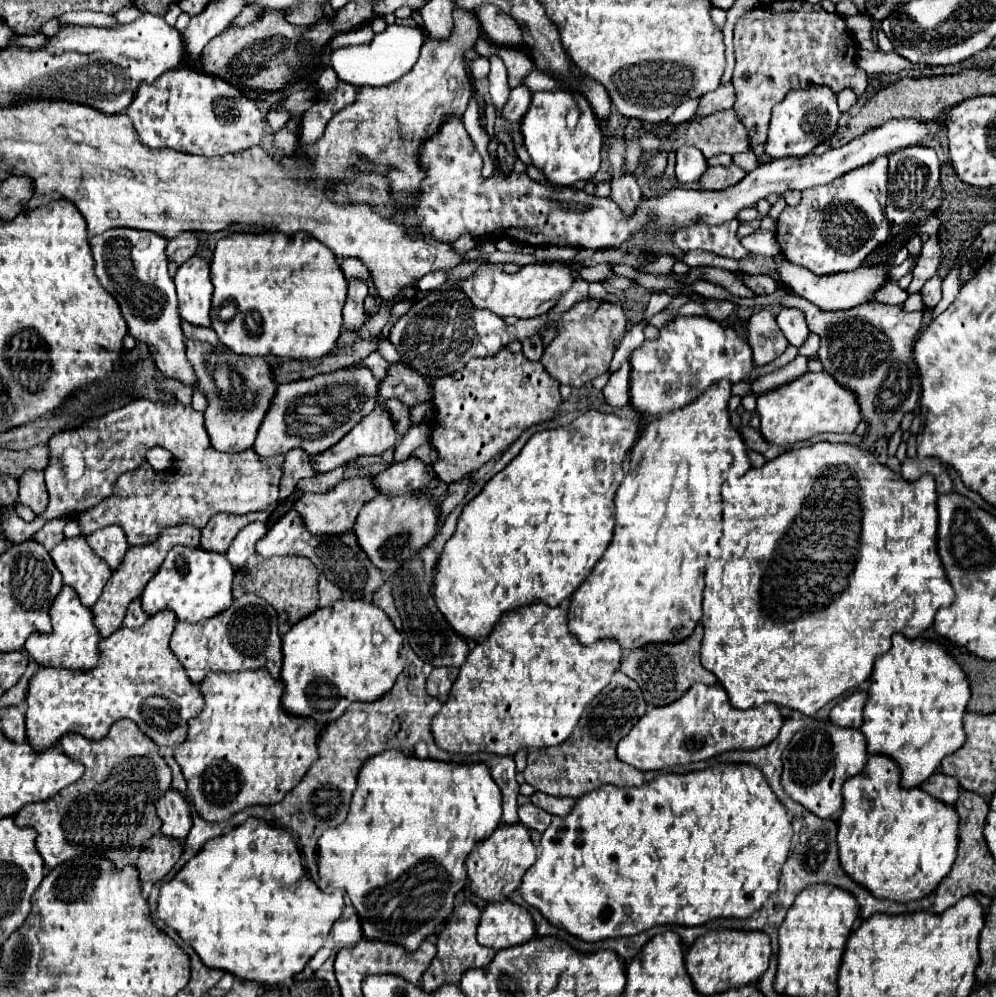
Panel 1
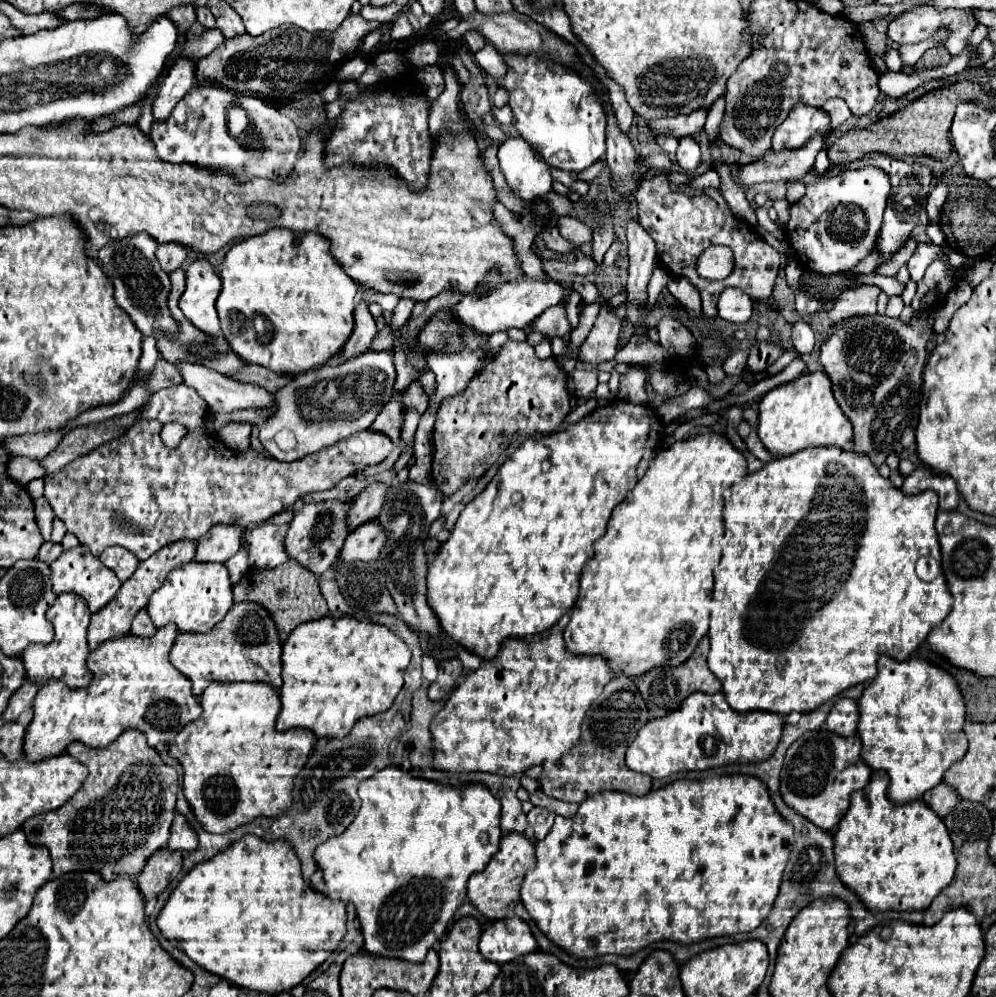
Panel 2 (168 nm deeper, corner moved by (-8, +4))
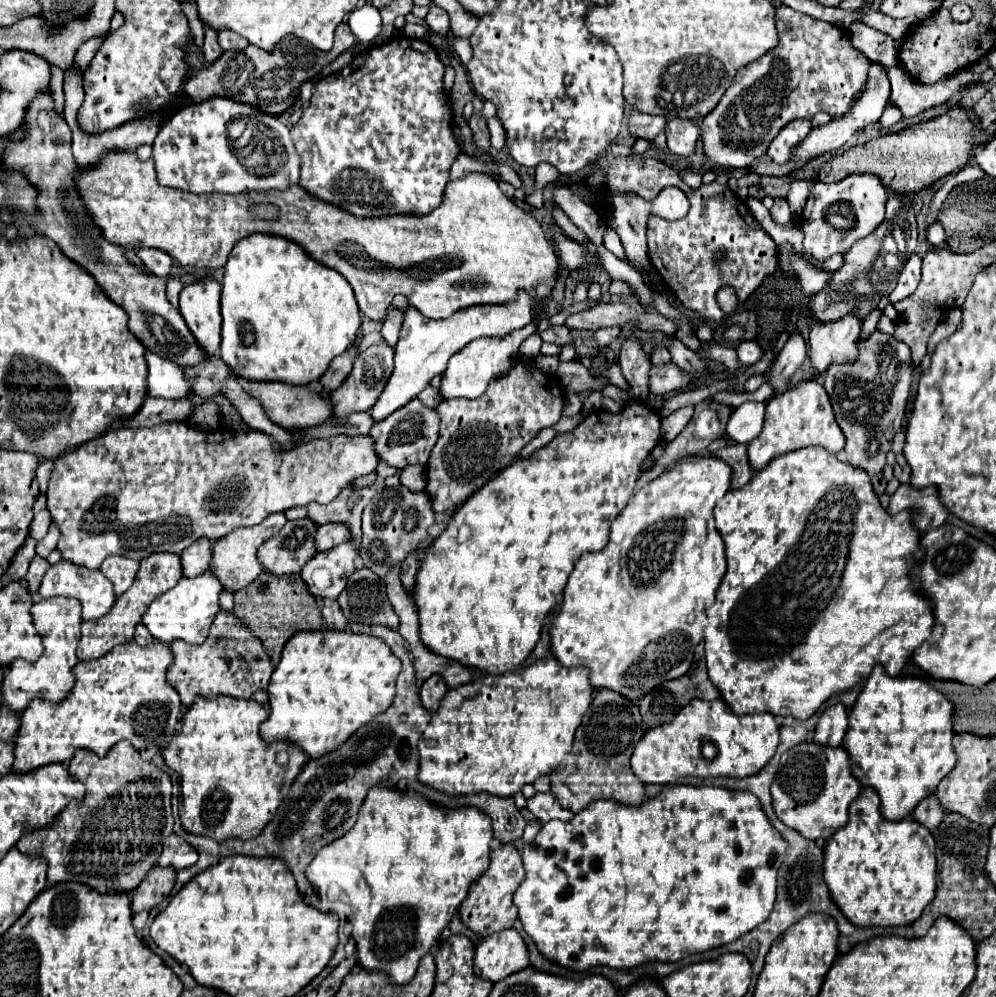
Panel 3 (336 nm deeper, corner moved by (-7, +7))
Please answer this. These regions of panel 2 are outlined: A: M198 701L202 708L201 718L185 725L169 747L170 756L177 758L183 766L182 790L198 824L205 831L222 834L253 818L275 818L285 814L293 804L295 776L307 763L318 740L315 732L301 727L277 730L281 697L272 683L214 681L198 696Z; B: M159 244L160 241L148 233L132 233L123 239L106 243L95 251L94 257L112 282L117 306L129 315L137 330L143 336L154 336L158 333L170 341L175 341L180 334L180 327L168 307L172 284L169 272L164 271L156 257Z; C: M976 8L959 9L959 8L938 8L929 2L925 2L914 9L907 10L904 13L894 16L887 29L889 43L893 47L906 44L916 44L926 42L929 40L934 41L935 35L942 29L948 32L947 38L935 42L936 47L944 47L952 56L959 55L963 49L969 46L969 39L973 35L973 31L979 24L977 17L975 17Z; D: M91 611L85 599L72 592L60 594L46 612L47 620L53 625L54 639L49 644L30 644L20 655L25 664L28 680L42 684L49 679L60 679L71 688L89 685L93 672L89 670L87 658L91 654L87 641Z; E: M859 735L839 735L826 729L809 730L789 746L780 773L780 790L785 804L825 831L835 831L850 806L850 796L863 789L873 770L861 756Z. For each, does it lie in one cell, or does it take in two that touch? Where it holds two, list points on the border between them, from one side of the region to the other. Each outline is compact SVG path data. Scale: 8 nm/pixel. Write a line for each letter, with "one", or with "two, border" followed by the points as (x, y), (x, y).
A: one
B: one
C: one
D: one
E: one

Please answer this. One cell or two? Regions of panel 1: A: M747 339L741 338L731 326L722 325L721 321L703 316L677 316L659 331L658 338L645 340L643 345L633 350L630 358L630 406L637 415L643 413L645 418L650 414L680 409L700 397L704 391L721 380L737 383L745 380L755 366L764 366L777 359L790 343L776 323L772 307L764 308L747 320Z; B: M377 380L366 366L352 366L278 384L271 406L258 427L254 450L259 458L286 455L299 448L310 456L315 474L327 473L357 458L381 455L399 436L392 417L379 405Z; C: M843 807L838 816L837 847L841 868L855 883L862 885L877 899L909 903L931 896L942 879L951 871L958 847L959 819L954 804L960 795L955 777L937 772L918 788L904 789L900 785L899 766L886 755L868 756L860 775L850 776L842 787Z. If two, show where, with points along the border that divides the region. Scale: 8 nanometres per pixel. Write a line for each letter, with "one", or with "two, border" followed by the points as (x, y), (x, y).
A: two, border (747, 340), (751, 349), (751, 359), (755, 365)
B: two, border (379, 405), (357, 422), (338, 441), (327, 449), (310, 456)
C: two, border (918, 788), (924, 790), (938, 801), (953, 806)

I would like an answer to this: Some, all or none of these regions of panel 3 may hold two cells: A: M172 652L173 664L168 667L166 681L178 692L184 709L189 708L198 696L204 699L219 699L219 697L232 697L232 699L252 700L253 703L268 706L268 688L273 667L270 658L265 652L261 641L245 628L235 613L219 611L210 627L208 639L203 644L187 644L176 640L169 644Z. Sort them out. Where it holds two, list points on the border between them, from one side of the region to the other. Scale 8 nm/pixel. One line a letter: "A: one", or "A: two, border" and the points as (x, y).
A: one

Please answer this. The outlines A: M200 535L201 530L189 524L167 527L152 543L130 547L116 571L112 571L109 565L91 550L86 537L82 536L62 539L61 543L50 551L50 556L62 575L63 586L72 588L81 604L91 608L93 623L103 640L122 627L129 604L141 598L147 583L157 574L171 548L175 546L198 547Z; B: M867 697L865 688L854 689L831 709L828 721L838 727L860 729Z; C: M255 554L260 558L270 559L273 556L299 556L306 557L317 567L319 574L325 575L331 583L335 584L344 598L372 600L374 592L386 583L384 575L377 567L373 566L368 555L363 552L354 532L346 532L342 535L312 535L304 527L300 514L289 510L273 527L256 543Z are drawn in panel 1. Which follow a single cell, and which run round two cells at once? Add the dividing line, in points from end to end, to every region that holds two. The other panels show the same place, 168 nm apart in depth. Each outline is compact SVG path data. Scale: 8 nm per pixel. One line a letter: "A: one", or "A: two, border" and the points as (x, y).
A: two, border (112, 571), (98, 599), (91, 608)
B: one
C: one

